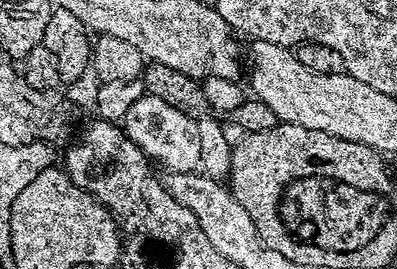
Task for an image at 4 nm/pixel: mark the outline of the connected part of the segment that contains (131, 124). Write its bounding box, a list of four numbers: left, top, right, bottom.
[122,94,202,174]

